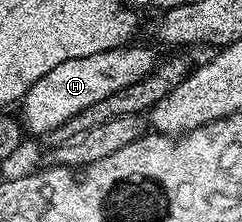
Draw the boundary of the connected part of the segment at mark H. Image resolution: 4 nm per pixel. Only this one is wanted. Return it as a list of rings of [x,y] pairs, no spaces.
[[[126,45],[116,47],[103,53],[95,53],[91,57],[75,57],[71,61],[63,61],[51,69],[51,73],[43,73],[35,85],[20,100],[20,122],[24,130],[33,135],[48,136],[49,132],[59,129],[71,117],[83,113],[83,109],[91,109],[95,101],[103,101],[103,97],[111,97],[111,93],[119,93],[119,89],[135,85],[146,79],[157,66],[158,56],[153,56],[149,47],[133,47]]]

